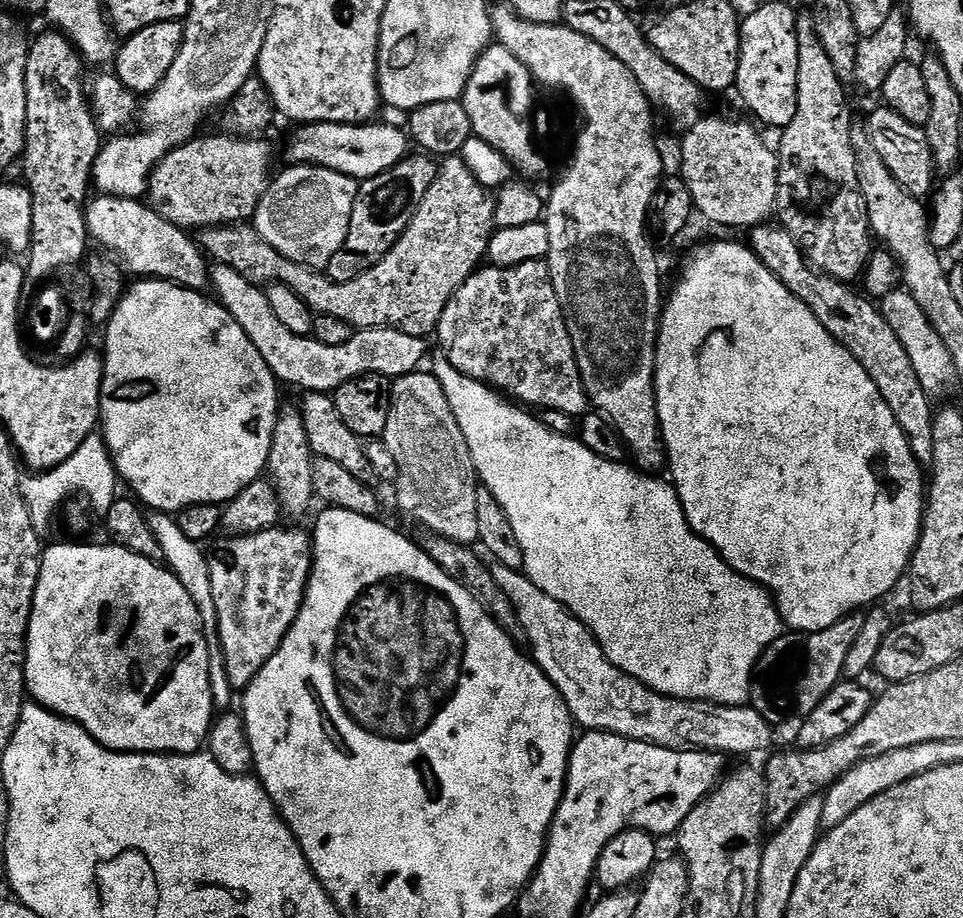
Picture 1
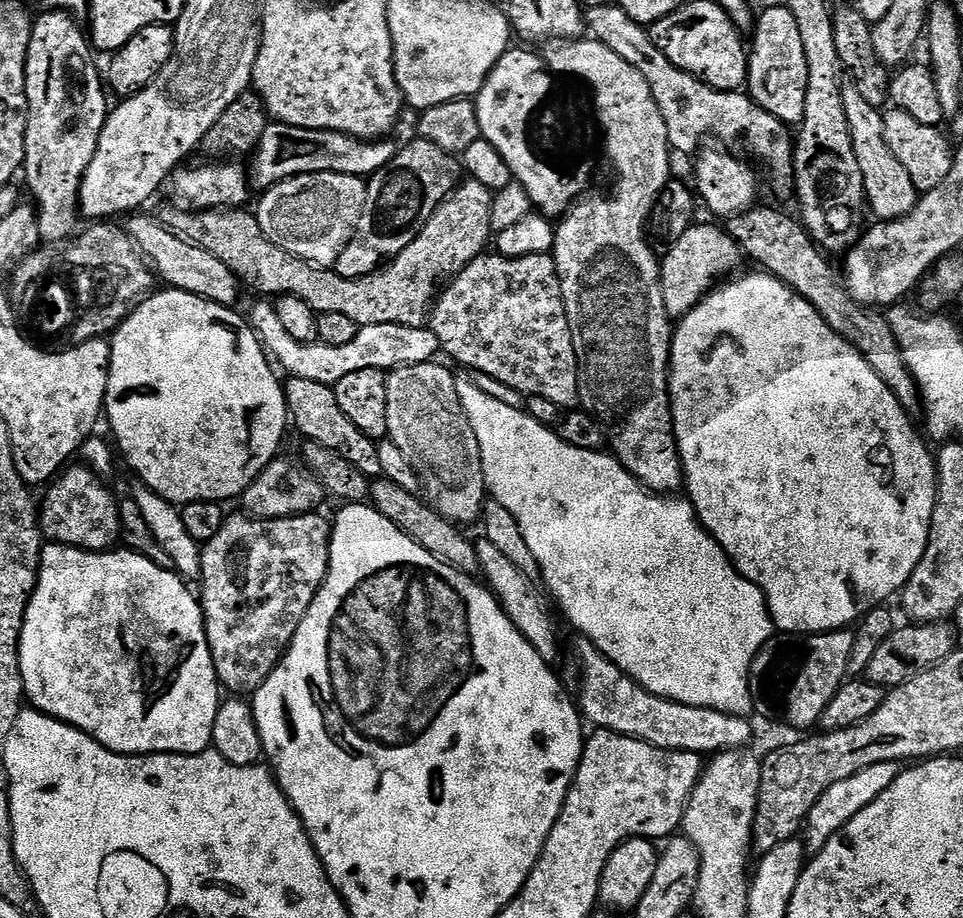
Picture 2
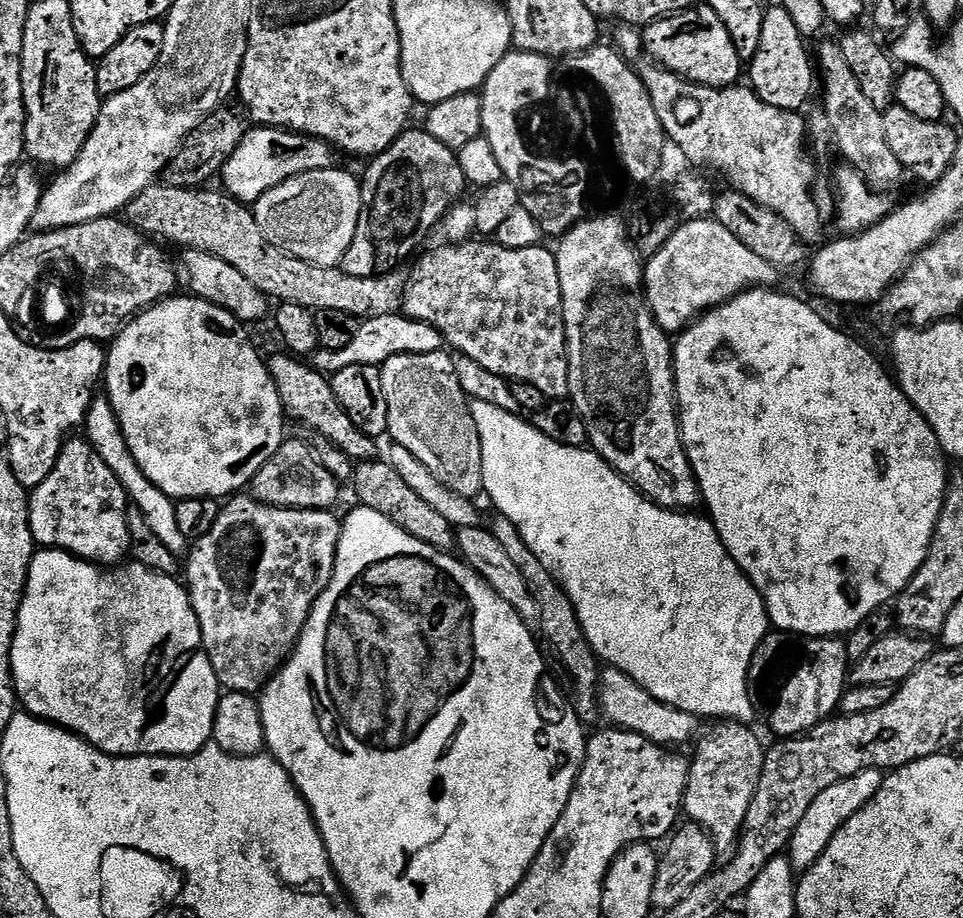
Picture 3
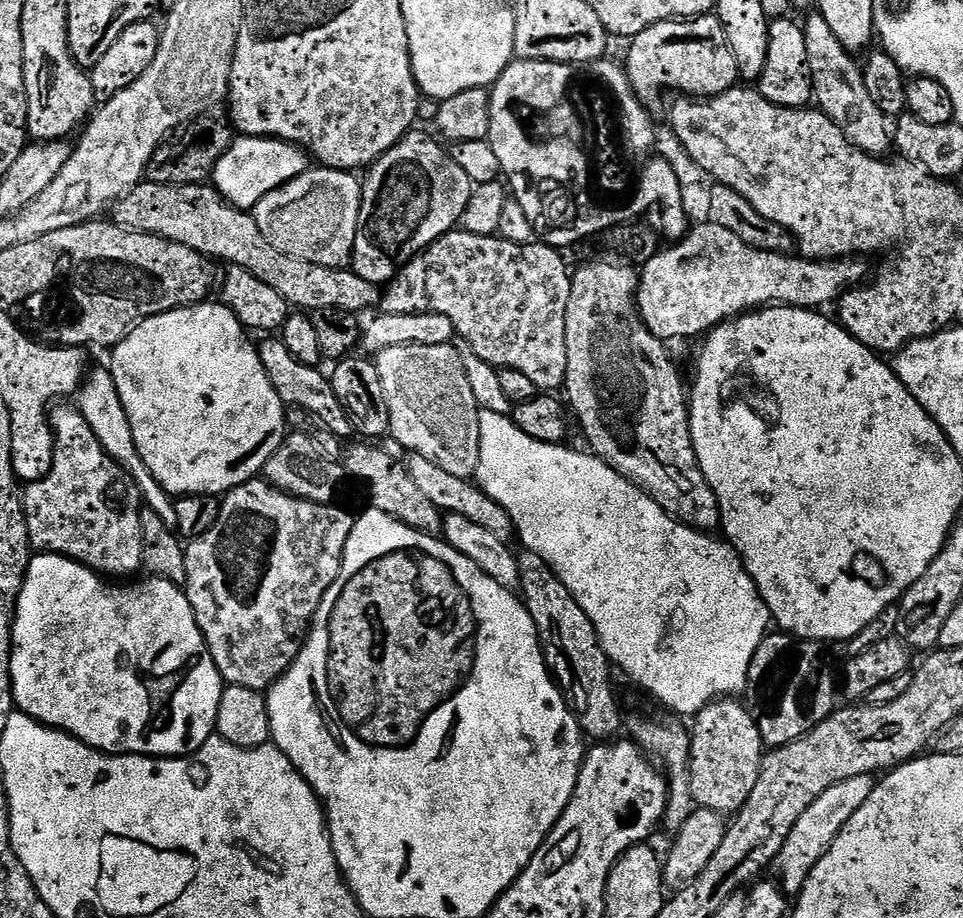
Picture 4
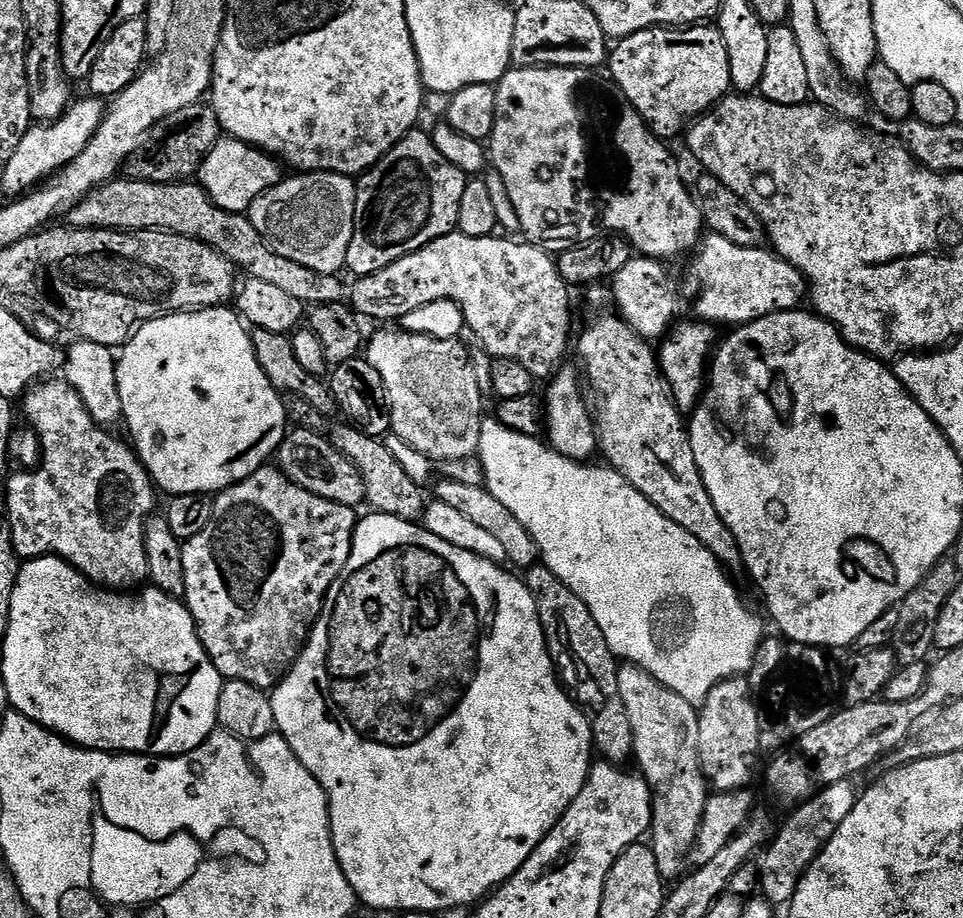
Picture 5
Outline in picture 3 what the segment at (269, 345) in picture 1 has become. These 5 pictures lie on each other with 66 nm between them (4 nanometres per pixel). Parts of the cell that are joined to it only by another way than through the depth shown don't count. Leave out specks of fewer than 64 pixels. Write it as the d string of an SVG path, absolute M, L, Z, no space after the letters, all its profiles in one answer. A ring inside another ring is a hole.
M403 314L379 316L364 320L360 325L354 342L342 350L320 350L315 353L314 366L320 372L331 374L338 370L346 370L346 366L370 366L371 364L383 366L390 358L402 354L430 354L441 351L446 341L434 326L421 320L412 320Z

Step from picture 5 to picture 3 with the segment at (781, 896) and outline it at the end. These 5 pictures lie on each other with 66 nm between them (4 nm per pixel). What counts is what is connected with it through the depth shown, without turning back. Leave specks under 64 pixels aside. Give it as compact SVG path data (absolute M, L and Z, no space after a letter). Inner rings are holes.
M871 768L841 783L835 783L834 786L818 794L813 805L806 810L802 822L798 824L788 847L788 857L793 871L803 874L816 864L818 858L825 852L826 846L833 840L834 834L876 796L884 777L881 769Z

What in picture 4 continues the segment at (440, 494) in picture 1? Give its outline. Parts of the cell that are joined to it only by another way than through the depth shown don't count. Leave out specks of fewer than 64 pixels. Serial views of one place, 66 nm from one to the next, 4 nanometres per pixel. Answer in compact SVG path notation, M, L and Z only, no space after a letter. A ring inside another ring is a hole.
M452 344L438 346L390 346L375 357L382 390L386 390L386 406L390 406L390 436L409 453L428 458L456 478L471 481L480 465L480 413L482 405L476 401L476 388L464 369L464 360Z

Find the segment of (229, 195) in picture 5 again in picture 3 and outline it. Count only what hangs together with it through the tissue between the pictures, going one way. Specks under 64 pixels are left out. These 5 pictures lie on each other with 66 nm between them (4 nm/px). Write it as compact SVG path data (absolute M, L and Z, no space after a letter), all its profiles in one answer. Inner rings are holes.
M253 127L244 135L238 150L230 154L222 179L223 191L241 204L255 205L262 194L274 190L282 182L314 170L337 167L337 149L324 140L307 136L301 132L290 132L287 128Z

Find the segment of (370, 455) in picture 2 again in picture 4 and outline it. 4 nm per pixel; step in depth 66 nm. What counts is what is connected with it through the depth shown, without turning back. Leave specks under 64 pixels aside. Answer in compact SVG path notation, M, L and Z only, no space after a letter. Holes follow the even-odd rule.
M264 338L261 340L264 341L259 341L258 351L262 370L266 370L266 378L270 378L270 382L275 386L278 398L283 404L288 408L310 410L310 414L316 414L318 418L322 418L322 422L326 422L326 426L330 426L330 430L335 436L347 438L348 435L353 435L352 423L342 402L338 402L338 398L334 394L331 379L325 373L323 376L319 367L311 368L298 362L298 358L294 358L294 354L290 354L290 350L286 350L283 339Z

